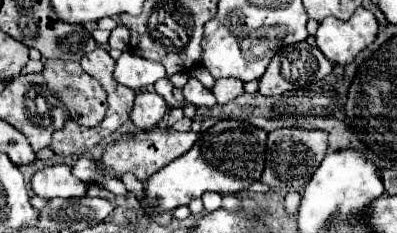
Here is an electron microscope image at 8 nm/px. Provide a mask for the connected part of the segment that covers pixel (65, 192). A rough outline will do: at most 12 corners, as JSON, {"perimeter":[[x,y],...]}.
{"perimeter":[[56,164],[30,178],[36,196],[72,198],[86,194],[70,166]]}

